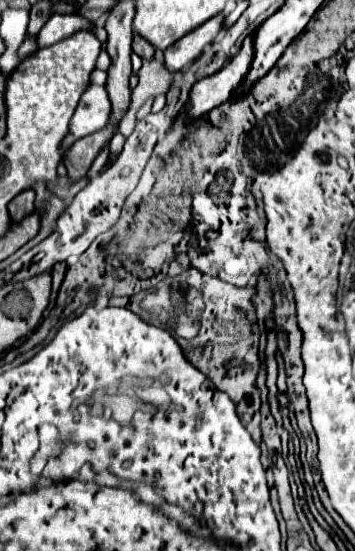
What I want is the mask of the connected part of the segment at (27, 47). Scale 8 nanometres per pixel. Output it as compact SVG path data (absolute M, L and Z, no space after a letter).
M26 34L24 42L22 42L22 44L20 44L20 48L18 48L18 58L20 58L20 60L24 60L24 58L28 58L30 54L34 54L36 50L38 50L38 40L36 40L36 36Z

